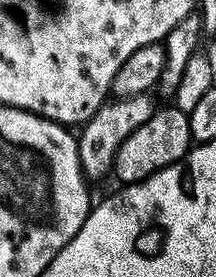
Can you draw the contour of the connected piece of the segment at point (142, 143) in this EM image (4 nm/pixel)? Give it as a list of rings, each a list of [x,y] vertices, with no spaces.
[[[175,104],[161,105],[154,116],[146,120],[146,124],[134,128],[134,132],[130,132],[126,140],[122,140],[122,148],[118,148],[112,165],[112,174],[120,184],[141,182],[170,164],[184,161],[193,145],[188,114],[179,110]]]

